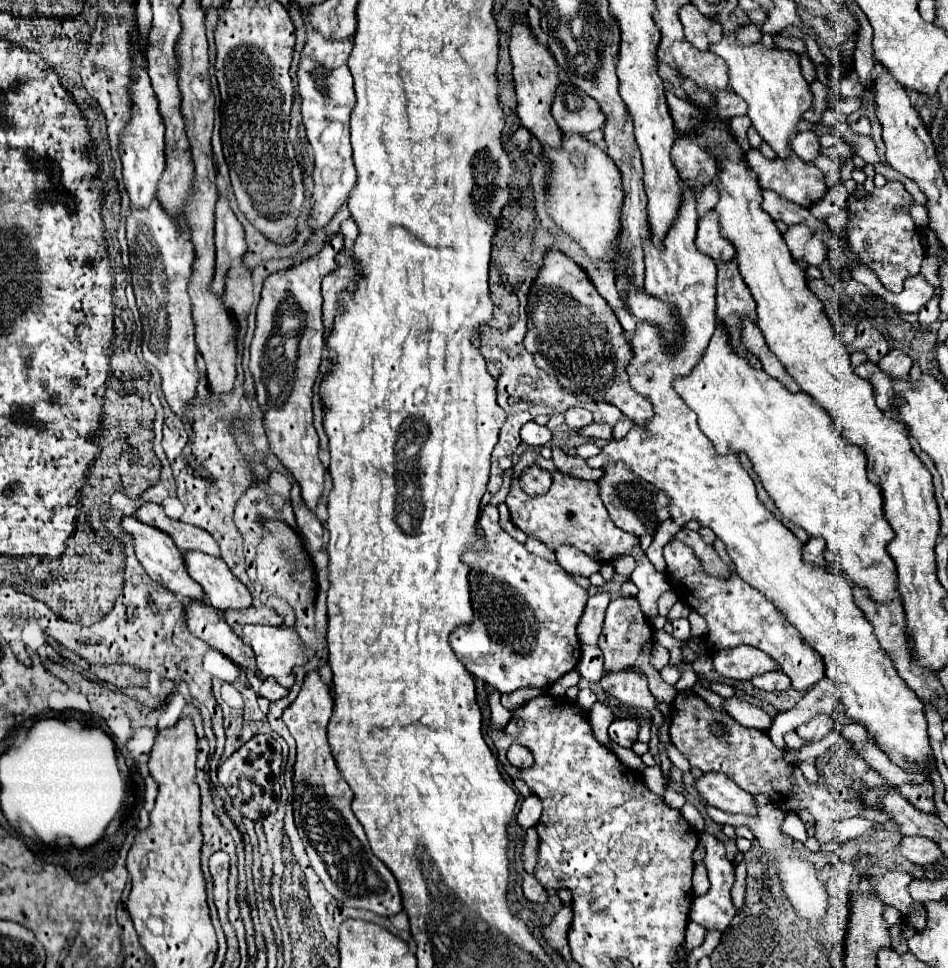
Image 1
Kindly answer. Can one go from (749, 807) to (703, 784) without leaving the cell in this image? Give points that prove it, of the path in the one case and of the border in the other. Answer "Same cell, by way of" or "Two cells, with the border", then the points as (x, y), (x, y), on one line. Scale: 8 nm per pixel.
Same cell, by way of (708, 779)

